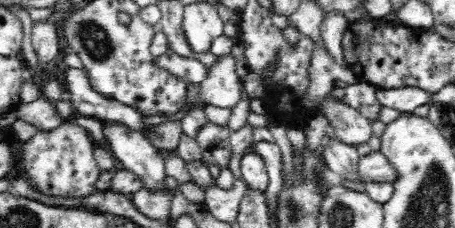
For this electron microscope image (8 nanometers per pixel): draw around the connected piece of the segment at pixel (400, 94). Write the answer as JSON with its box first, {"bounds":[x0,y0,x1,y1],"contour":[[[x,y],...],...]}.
{"bounds":[376,87,431,113],"contour":[[[416,87],[400,89],[377,88],[376,97],[384,107],[401,113],[412,113],[416,107],[431,101],[431,94]]]}

